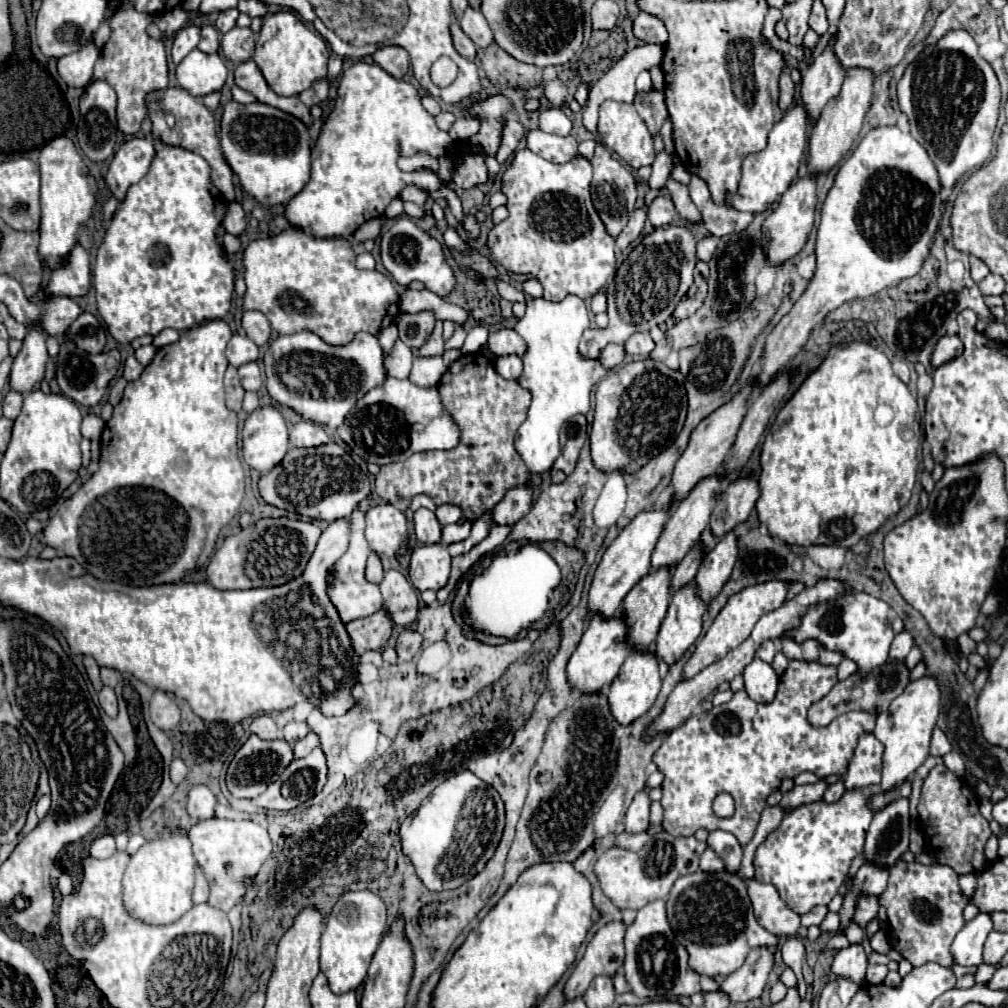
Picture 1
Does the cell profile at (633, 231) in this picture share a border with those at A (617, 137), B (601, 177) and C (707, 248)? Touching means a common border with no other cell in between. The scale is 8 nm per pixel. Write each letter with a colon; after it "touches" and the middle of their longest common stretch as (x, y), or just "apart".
A: apart
B: touches (627, 221)
C: apart

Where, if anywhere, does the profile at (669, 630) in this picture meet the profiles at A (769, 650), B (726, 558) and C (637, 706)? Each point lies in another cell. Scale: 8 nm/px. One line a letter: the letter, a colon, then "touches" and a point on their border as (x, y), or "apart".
A: apart
B: touches (698, 594)
C: touches (655, 655)

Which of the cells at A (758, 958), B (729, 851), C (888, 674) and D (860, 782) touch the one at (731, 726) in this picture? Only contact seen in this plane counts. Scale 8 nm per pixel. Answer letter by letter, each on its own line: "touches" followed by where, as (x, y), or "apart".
A: apart
B: touches (730, 833)
C: touches (835, 717)
D: touches (853, 752)

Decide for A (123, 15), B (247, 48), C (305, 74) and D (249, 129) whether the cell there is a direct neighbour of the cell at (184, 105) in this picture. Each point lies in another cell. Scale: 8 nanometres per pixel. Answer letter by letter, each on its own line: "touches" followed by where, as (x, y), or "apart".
A: touches (145, 100)
B: apart
C: apart
D: touches (226, 160)

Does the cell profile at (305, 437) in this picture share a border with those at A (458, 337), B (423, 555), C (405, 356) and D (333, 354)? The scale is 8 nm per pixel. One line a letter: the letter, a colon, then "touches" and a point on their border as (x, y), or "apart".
A: apart
B: apart
C: apart
D: touches (315, 422)

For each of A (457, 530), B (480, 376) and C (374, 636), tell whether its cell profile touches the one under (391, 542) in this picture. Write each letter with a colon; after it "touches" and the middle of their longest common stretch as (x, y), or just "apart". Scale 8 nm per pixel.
A: apart
B: touches (392, 505)
C: apart

